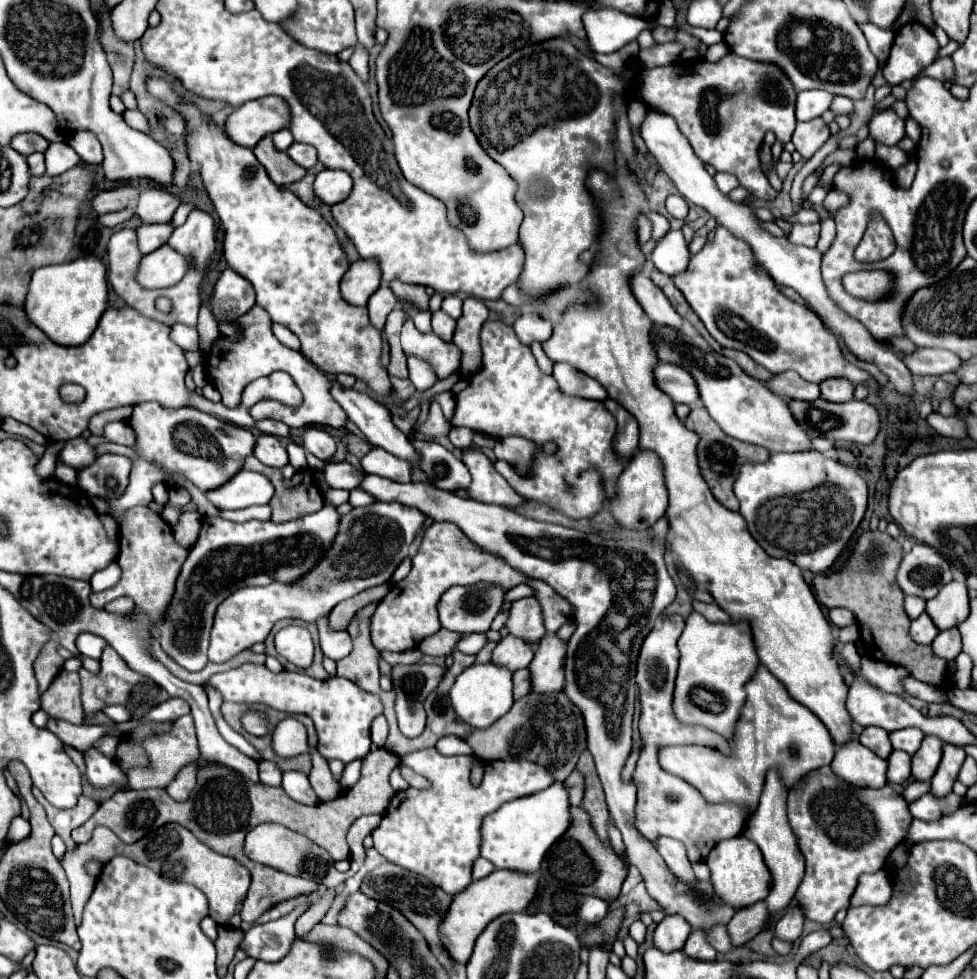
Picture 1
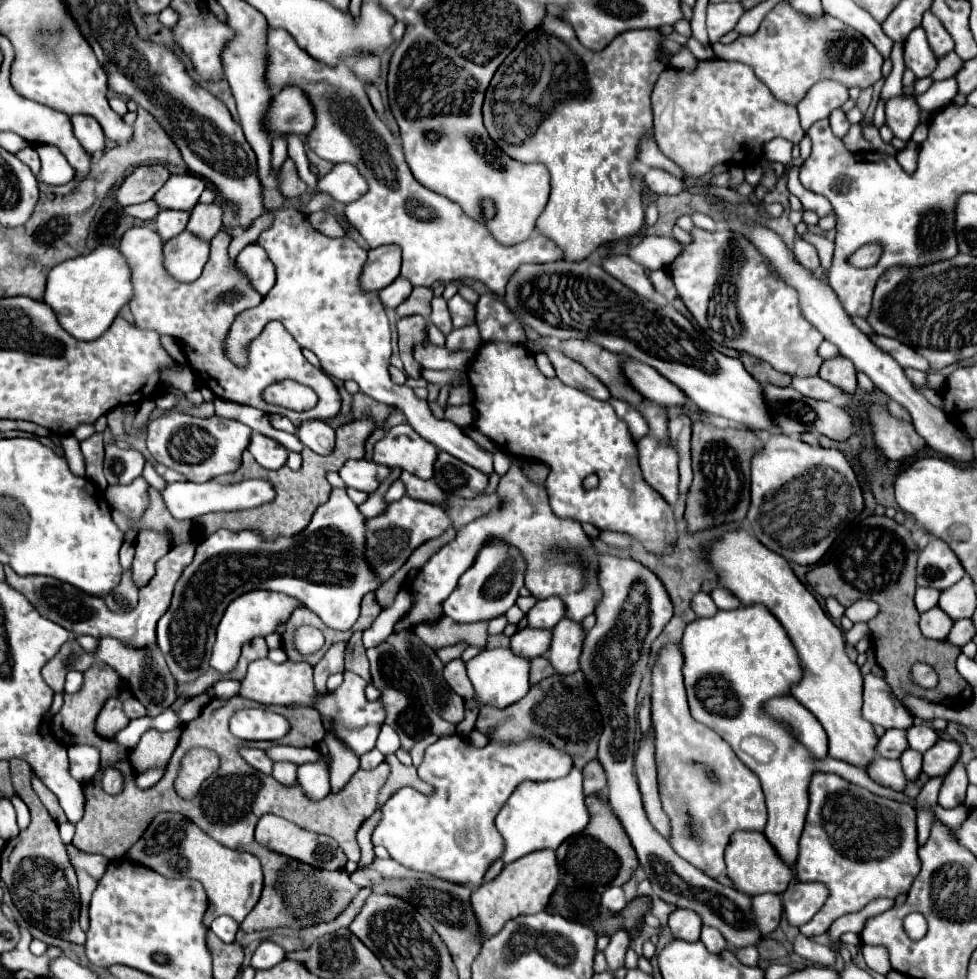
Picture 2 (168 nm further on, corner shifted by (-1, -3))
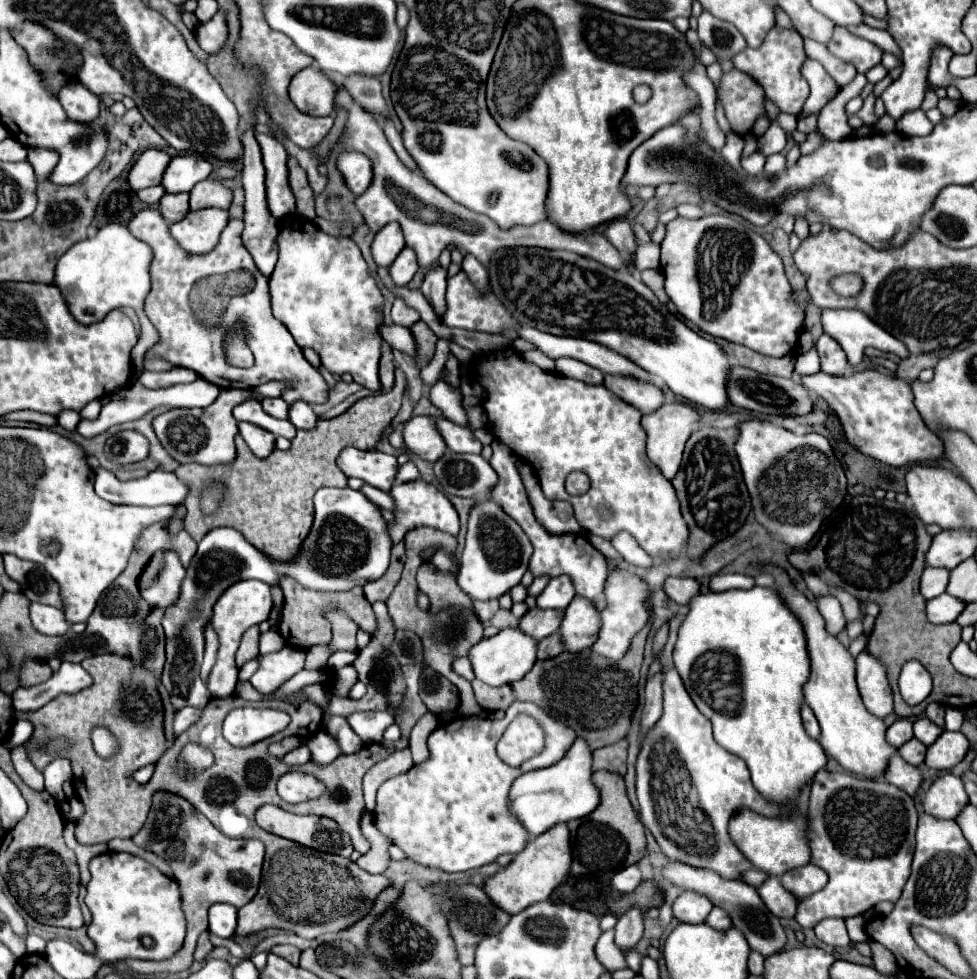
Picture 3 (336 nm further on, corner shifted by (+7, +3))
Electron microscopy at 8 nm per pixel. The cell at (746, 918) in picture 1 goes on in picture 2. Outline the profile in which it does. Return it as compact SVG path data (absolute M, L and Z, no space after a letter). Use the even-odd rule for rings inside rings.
M760 894L752 898L752 910L756 916L756 924L760 926L762 934L770 934L782 918L782 898L780 894Z

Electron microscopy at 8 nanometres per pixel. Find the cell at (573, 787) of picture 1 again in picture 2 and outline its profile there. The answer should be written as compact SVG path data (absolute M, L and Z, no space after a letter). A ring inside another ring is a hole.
M592 760L584 766L584 794L594 794L594 792L602 792L608 786L608 778L604 774L604 768L600 766L598 760Z

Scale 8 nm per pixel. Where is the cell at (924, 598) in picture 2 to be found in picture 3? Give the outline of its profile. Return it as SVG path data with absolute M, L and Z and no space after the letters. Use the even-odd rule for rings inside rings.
M926 568L920 578L920 594L926 600L932 600L932 598L944 594L948 576L950 576L950 572L944 568Z

